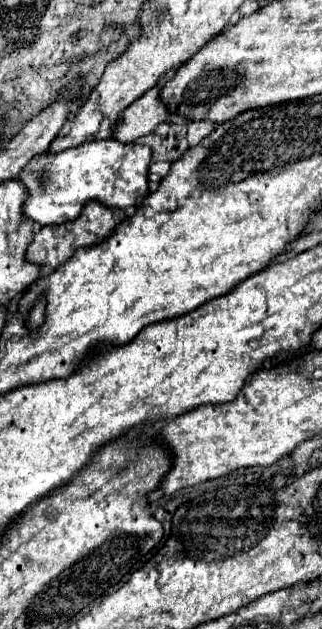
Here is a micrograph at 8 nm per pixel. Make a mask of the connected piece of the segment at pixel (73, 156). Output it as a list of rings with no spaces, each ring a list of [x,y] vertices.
[[[116,139],[86,141],[62,153],[44,153],[34,157],[18,175],[28,189],[24,213],[40,225],[58,225],[74,221],[88,201],[98,201],[106,207],[128,209],[136,207],[148,193],[148,167],[152,149],[140,143],[120,143]]]

